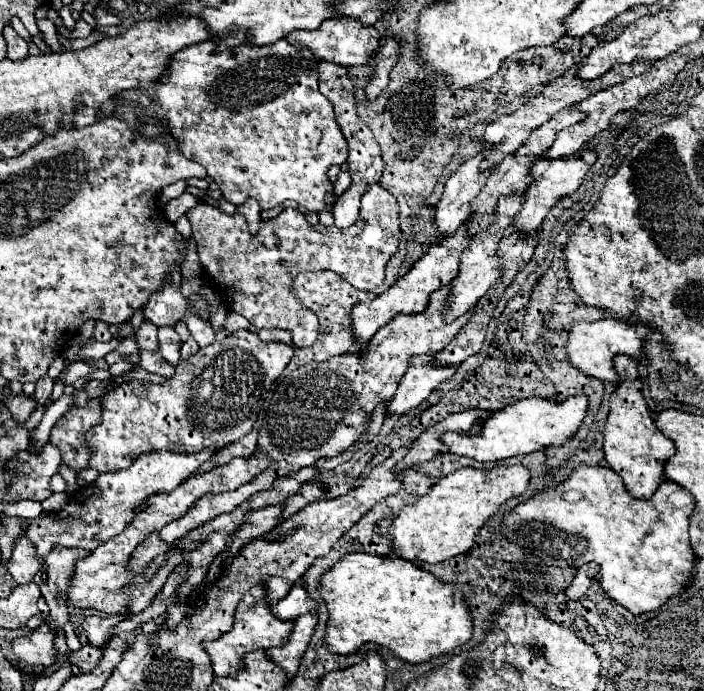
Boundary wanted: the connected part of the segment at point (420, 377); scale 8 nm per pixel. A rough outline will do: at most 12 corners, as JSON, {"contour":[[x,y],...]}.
{"contour":[[414,356],[386,414],[420,406],[456,368],[432,368]]}

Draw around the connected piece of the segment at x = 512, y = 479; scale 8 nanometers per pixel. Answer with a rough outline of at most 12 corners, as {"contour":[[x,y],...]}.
{"contour":[[460,468],[390,524],[392,552],[438,564],[478,528],[530,472]]}

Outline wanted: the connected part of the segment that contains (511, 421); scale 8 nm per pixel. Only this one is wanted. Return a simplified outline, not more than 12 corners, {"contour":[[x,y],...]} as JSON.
{"contour":[[586,396],[522,398],[446,432],[450,454],[498,462],[550,444],[582,424]]}

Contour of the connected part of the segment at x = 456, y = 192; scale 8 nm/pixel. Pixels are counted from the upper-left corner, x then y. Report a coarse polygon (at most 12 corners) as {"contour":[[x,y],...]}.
{"contour":[[484,154],[450,176],[434,208],[436,230],[452,236],[470,214],[490,170]]}

